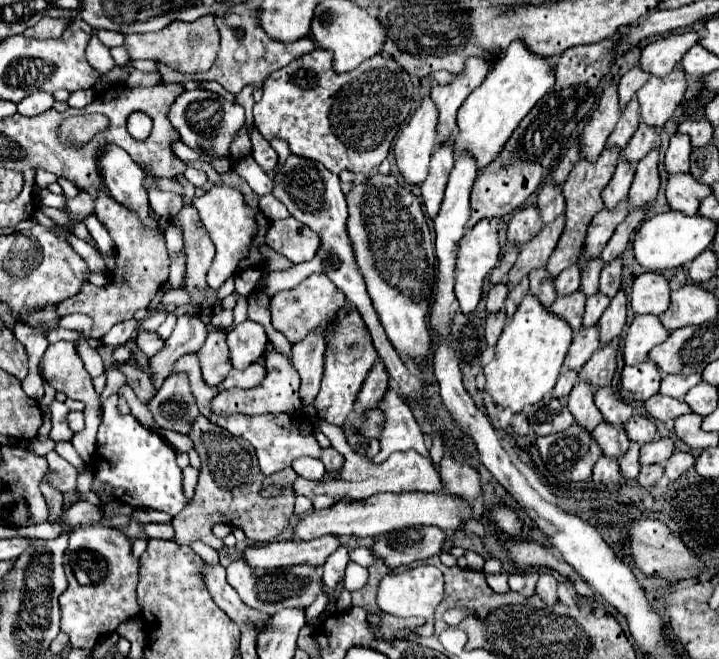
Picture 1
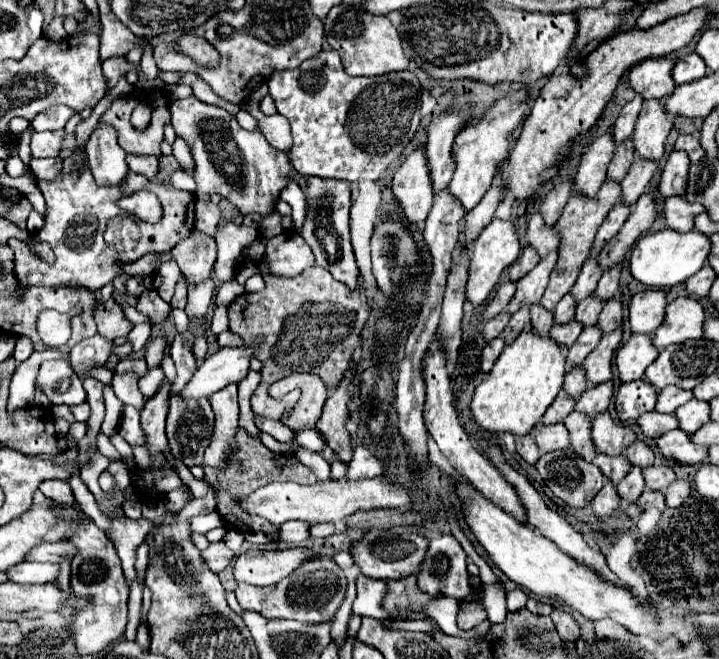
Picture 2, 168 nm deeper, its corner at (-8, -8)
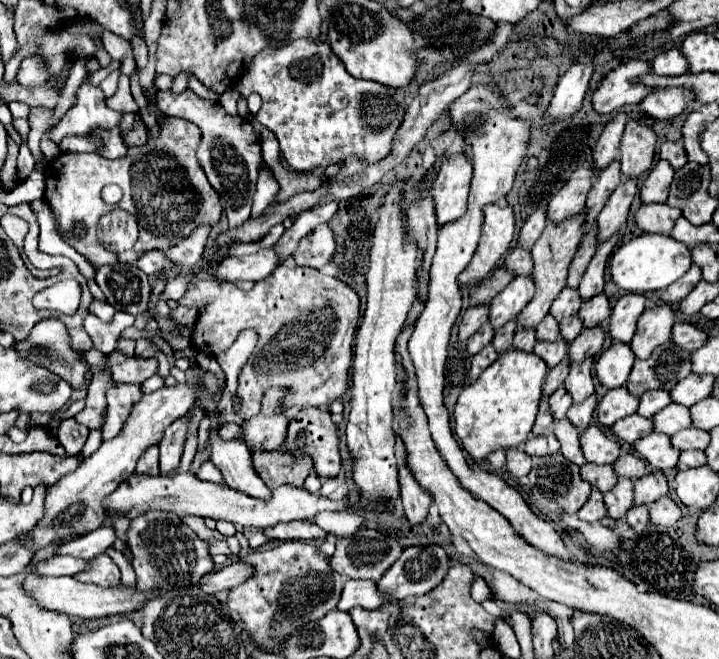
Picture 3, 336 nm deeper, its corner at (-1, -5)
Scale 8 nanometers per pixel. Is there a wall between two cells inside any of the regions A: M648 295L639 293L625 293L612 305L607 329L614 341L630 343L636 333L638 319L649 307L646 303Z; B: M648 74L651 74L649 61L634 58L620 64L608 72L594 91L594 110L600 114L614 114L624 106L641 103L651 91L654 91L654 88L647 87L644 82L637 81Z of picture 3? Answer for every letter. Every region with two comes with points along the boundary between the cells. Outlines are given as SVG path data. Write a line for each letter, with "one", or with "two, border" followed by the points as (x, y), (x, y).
A: one
B: one

